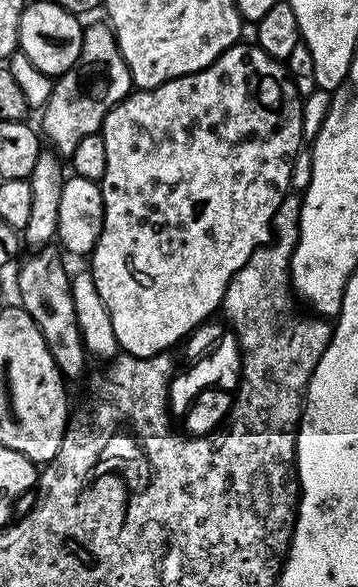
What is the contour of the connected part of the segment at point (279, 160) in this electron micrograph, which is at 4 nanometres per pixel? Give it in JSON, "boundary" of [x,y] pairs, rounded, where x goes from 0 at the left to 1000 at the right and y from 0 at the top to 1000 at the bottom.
{"boundary":[[[676,68],[662,78],[628,85],[581,116],[469,136],[416,157],[366,157],[302,191],[279,223],[291,239],[291,261],[302,266],[279,312],[291,334],[291,382],[249,434],[246,463],[268,484],[268,497],[279,497],[279,511],[291,511],[291,525],[302,525],[302,538],[313,538],[313,560],[324,566],[332,591],[349,601],[383,610],[427,610],[433,603],[472,598],[472,589],[494,583],[500,588],[550,555],[601,540],[598,526],[606,530],[617,523],[654,467],[682,457],[704,429],[746,411],[771,354],[782,354],[810,324],[821,267],[849,245],[844,175],[846,169],[835,165],[796,111],[779,101],[749,95],[749,89],[737,89],[718,75],[698,73],[696,78],[687,68]]]}

